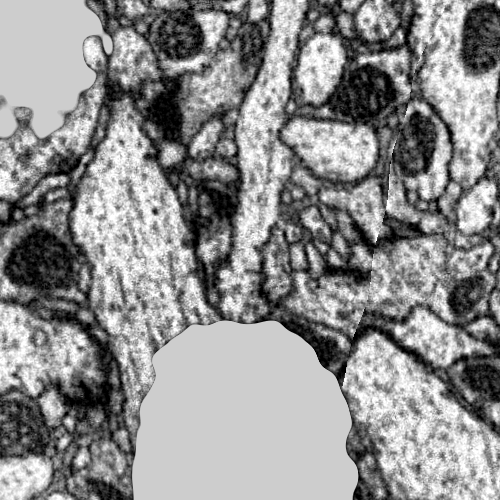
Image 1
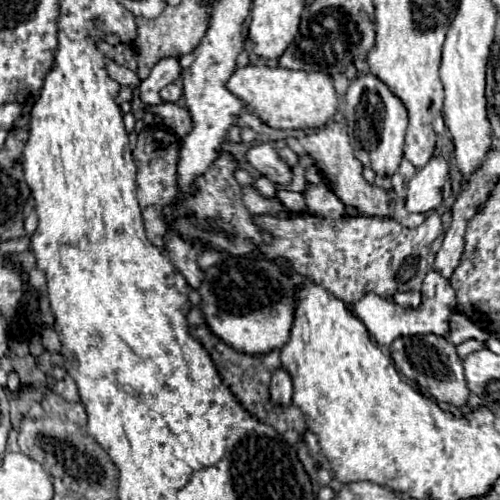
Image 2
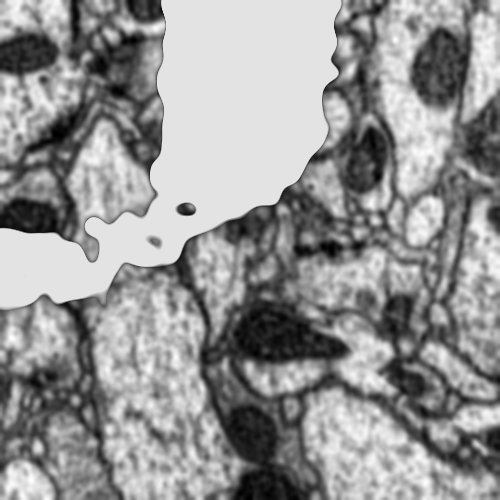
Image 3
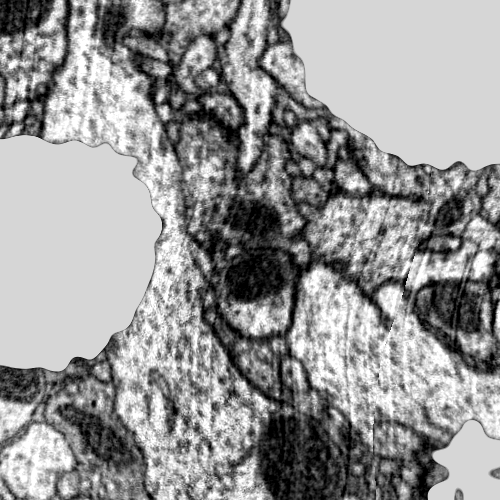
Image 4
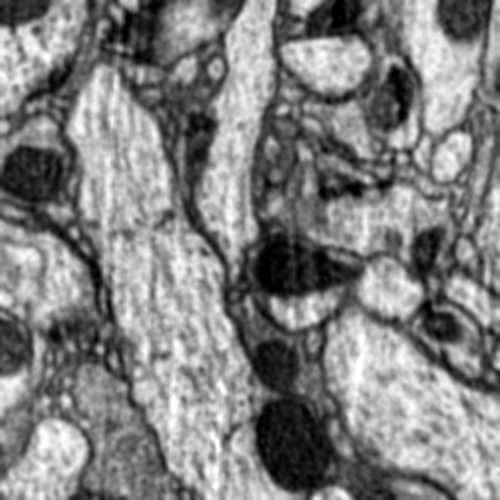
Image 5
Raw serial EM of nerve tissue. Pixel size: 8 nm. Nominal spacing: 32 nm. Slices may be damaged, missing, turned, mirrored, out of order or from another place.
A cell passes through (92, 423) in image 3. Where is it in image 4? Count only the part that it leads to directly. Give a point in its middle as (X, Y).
(102, 371)

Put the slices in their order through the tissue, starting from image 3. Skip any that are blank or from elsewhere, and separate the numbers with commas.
3, 5, 1, 2, 4

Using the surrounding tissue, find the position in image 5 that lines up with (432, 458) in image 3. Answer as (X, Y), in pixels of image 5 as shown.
(458, 385)

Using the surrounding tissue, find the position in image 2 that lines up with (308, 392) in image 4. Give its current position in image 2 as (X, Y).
(289, 412)

